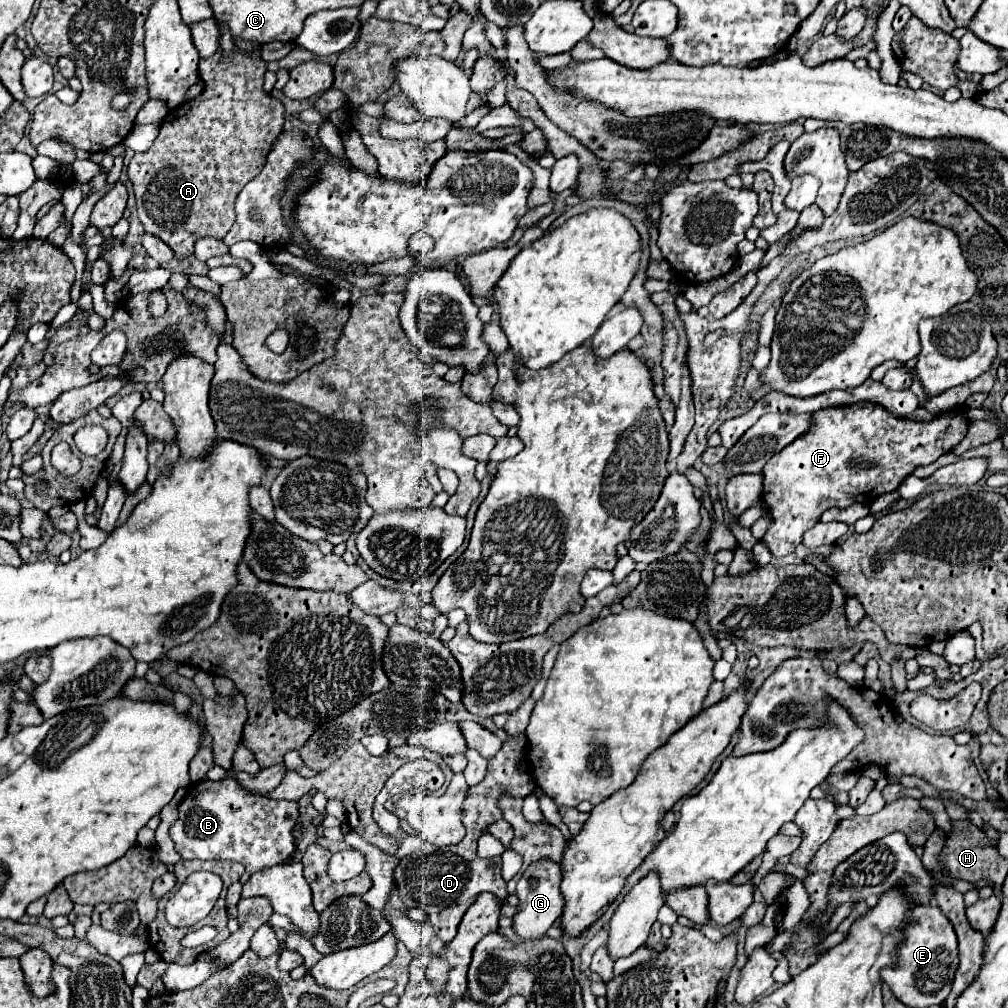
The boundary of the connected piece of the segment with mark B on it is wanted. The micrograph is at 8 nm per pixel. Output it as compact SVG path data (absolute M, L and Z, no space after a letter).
M226 777L222 781L200 781L190 787L186 799L180 803L178 821L170 827L170 837L176 843L176 851L182 859L228 859L240 861L246 867L242 875L242 883L256 871L264 867L274 867L276 863L284 863L294 853L292 827L298 819L298 803L296 801L276 801L262 795L252 795L244 791L234 777Z

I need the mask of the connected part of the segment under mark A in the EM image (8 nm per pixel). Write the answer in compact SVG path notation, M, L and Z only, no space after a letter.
M218 51L216 55L212 55L212 57L208 57L208 59L200 59L200 79L204 81L204 91L202 91L202 95L198 95L196 99L186 101L184 105L176 107L176 111L170 111L170 113L164 117L162 125L160 125L160 133L158 133L158 137L156 137L156 143L154 143L148 151L144 151L144 153L134 153L134 157L130 159L128 175L130 175L130 181L132 181L132 185L134 185L134 193L136 193L138 217L140 217L140 221L142 221L146 233L156 235L156 237L162 239L166 245L170 245L178 259L190 257L190 255L194 253L194 243L196 243L196 239L206 237L206 235L212 235L212 237L222 239L222 237L228 233L228 229L230 229L232 223L234 223L234 201L236 201L240 189L242 189L250 179L254 179L254 177L262 171L262 167L264 167L264 163L266 163L266 155L268 155L268 151L272 149L272 143L274 143L276 137L282 133L282 125L284 125L284 105L282 105L276 97L272 97L270 93L264 91L264 73L266 73L266 63L264 63L262 59L256 59L256 61L254 61L254 59L248 59L248 57L242 55L242 53L236 53L234 57L224 59L224 61L220 59L220 51Z

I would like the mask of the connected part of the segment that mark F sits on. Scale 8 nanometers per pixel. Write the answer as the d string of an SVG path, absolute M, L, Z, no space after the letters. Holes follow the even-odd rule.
M870 401L816 411L810 431L796 437L780 455L774 455L762 471L762 499L774 519L762 541L774 557L784 557L800 545L804 531L814 527L826 509L872 503L882 493L898 489L916 467L934 463L966 437L970 421L964 411L966 407L956 407L930 421L898 417ZM864 463L872 467L862 467Z

